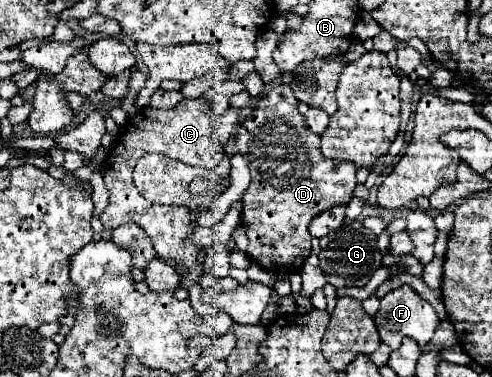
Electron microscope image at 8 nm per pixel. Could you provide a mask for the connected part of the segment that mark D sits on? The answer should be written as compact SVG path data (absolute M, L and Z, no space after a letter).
M288 84L274 86L254 102L250 116L246 116L236 130L238 152L248 162L252 174L250 186L242 196L244 202L242 226L248 236L246 256L260 268L270 270L274 274L292 274L304 266L308 254L312 252L310 248L312 236L308 232L310 218L314 218L314 214L320 214L330 206L348 204L356 188L356 166L352 162L334 162L334 160L322 160L318 164L310 164L308 160L304 162L304 150L318 150L320 136L304 128L302 114L298 112L296 106L298 100L294 98Z

